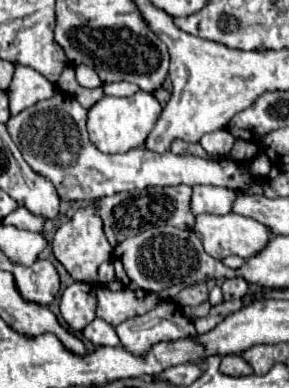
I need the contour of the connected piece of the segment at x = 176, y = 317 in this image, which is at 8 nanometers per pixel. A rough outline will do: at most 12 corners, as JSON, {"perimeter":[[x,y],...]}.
{"perimeter":[[161,301],[115,331],[143,355],[151,343],[195,335],[181,307]]}

